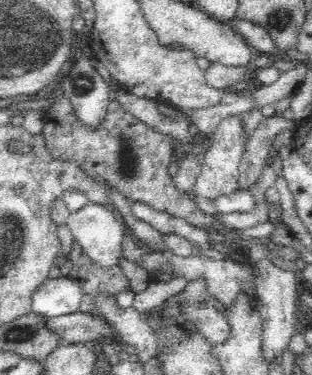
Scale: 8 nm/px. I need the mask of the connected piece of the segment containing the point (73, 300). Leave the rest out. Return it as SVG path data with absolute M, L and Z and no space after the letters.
M47 278L32 298L32 313L53 318L77 313L82 303L82 291L73 278Z

